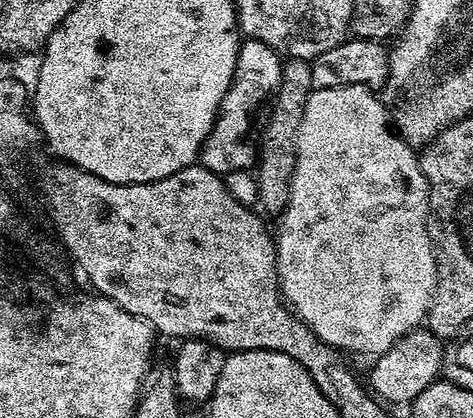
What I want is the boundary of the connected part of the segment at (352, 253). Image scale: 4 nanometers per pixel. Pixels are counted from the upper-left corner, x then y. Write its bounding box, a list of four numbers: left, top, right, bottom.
[274,86,436,356]

